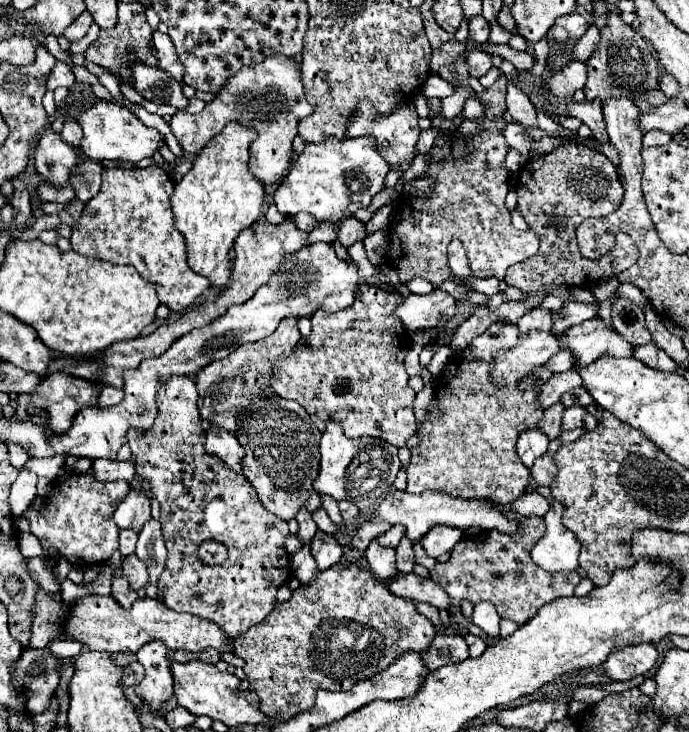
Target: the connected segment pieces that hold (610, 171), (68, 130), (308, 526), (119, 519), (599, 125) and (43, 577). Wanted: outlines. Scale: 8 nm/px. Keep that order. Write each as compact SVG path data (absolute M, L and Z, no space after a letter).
M560 145L552 153L544 153L544 155L536 157L536 159L530 159L518 171L516 195L518 195L516 209L520 211L520 215L524 217L528 227L538 235L540 249L528 261L522 261L520 265L512 265L508 269L508 273L506 273L506 279L504 279L508 285L514 285L514 287L526 291L528 297L524 301L508 301L502 307L492 309L490 315L508 317L512 323L516 323L522 317L522 313L526 313L528 309L532 309L534 305L538 305L546 297L546 293L542 291L544 285L574 287L574 281L578 285L584 285L584 283L594 285L600 279L608 279L612 275L618 275L620 271L624 271L624 269L628 269L632 265L630 261L636 257L636 249L622 249L622 257L606 257L608 263L582 263L582 255L580 255L580 251L576 247L576 227L588 217L604 217L604 215L612 213L620 205L622 195L624 195L622 185L618 181L616 167L602 153L596 153L596 151L592 151L592 149L584 147L584 145Z
M66 121L64 123L64 129L62 129L62 139L72 145L72 147L80 147L80 141L82 141L82 133L80 133L80 125L76 121Z
M298 509L298 515L296 515L298 523L300 523L300 541L306 543L314 537L314 533L318 531L316 523L312 521L312 515L308 513L308 509Z
M130 489L126 499L114 511L114 523L120 529L132 529L140 533L146 521L150 521L150 499L144 493Z
M584 99L582 103L570 101L566 105L568 115L580 119L584 125L588 125L592 129L592 137L598 143L606 143L606 125L604 125L604 117L602 117L602 101L588 101Z
M42 557L28 559L28 573L30 573L30 577L32 577L48 595L60 595L60 593L62 593L60 583L56 581L52 569L46 567L46 563L44 563Z

